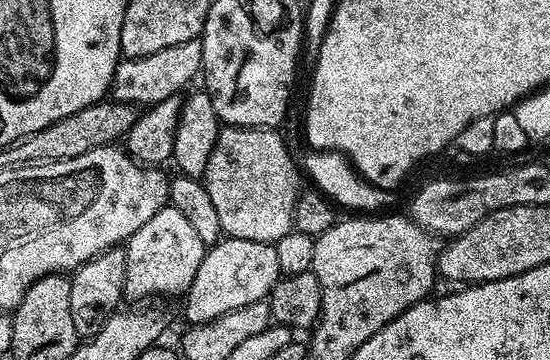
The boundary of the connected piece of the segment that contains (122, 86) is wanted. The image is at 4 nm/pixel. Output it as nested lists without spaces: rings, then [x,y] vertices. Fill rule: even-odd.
[[[202,39],[181,42],[177,46],[165,46],[165,50],[157,50],[157,54],[149,54],[136,60],[120,59],[109,92],[115,100],[135,106],[150,106],[157,102],[165,102],[165,98],[179,96],[188,87],[186,84],[194,76],[196,79],[200,75],[202,67]]]

